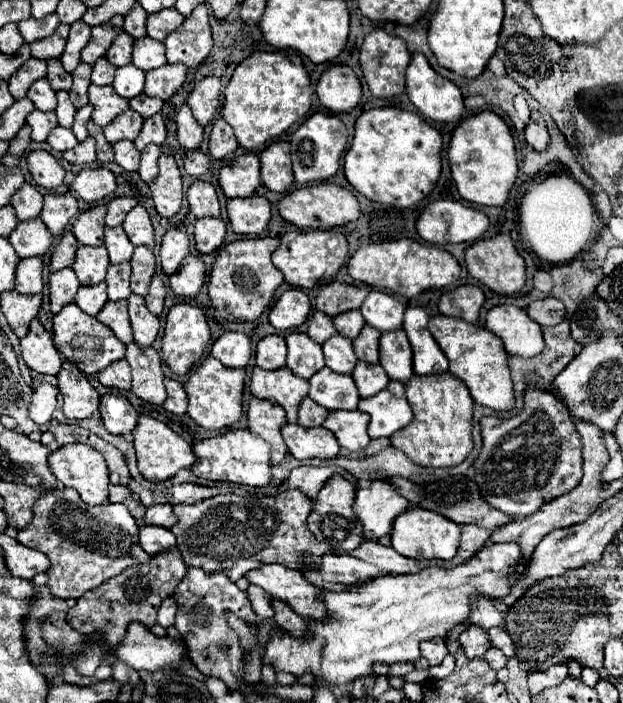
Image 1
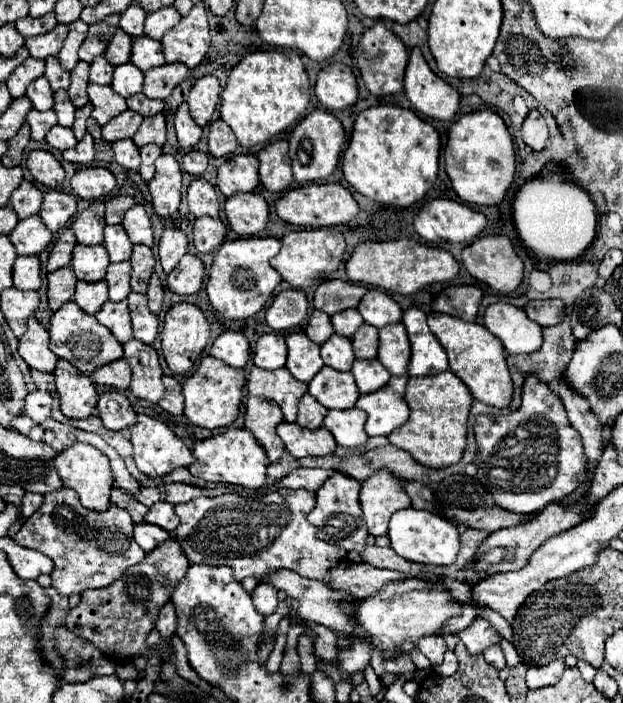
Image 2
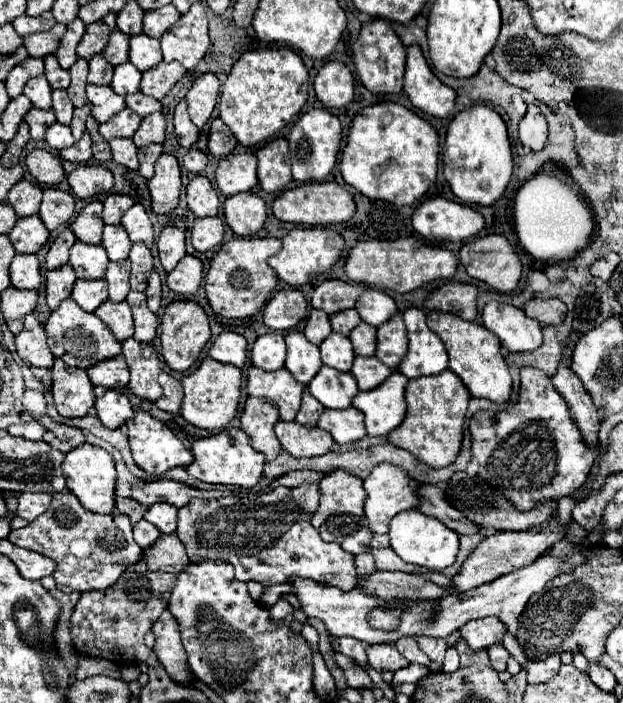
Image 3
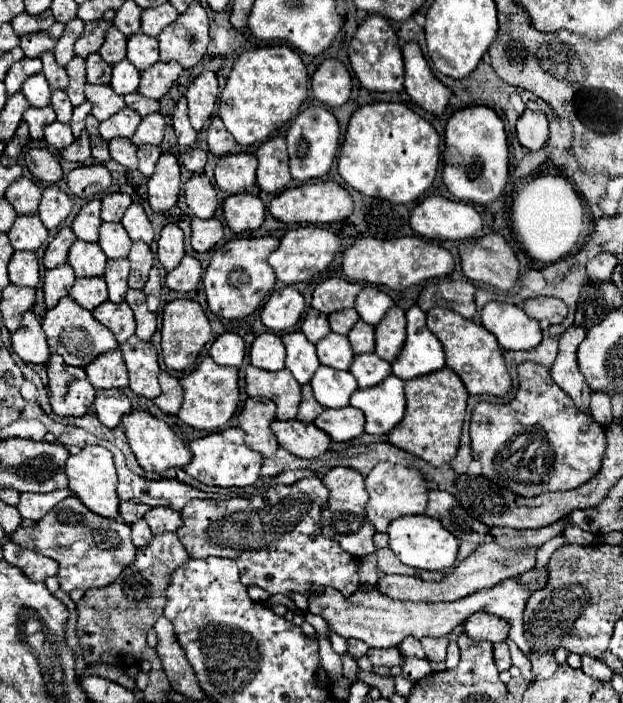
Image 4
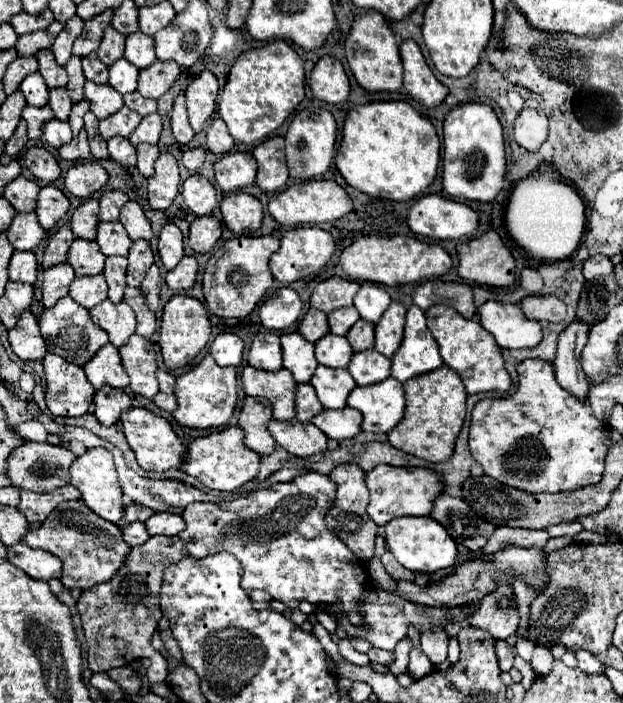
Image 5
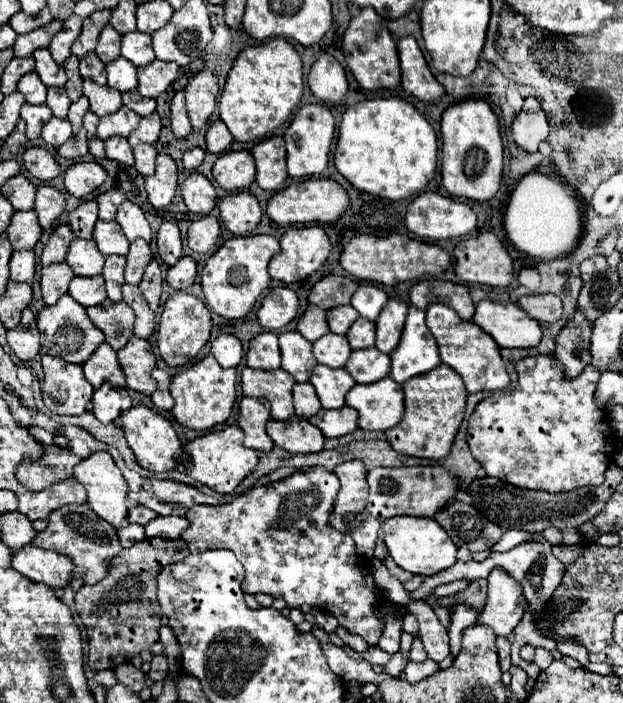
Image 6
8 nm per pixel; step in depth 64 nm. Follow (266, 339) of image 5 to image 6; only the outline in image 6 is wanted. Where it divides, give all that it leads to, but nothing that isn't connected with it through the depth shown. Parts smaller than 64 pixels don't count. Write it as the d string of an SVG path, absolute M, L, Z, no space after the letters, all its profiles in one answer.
M262 332L262 334L254 336L250 340L246 362L248 362L250 368L258 368L258 370L276 370L276 368L280 368L278 336L274 332Z

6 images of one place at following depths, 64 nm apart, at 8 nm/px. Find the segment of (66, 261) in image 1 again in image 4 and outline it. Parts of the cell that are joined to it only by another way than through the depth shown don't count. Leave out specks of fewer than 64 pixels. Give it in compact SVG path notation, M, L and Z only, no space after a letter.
M60 228L60 232L56 234L54 240L50 240L46 254L44 254L44 266L46 268L56 268L60 264L66 262L68 258L68 250L72 246L72 242L76 240L72 228Z

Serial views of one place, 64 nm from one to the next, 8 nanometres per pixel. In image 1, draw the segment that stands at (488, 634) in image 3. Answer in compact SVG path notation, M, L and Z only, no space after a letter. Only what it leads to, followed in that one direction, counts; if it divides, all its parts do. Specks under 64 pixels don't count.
M470 624L460 634L458 640L460 640L460 644L462 644L462 648L464 648L468 658L480 658L480 656L484 656L484 652L492 646L488 630L484 630L482 626L474 626L474 624Z

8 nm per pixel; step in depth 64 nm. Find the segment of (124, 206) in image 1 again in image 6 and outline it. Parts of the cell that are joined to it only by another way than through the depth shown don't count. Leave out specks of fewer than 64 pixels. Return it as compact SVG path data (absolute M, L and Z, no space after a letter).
M108 190L102 192L96 200L100 204L100 220L114 220L116 208L126 200L126 194L122 190Z

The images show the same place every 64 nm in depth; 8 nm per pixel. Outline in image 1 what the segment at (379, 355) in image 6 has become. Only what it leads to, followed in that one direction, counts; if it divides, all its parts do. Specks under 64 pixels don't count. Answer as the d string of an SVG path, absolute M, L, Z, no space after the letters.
M364 362L356 364L356 368L352 372L352 378L354 378L362 398L374 396L376 392L384 390L386 384L390 382L388 374L384 372L384 368L380 364L364 364Z

